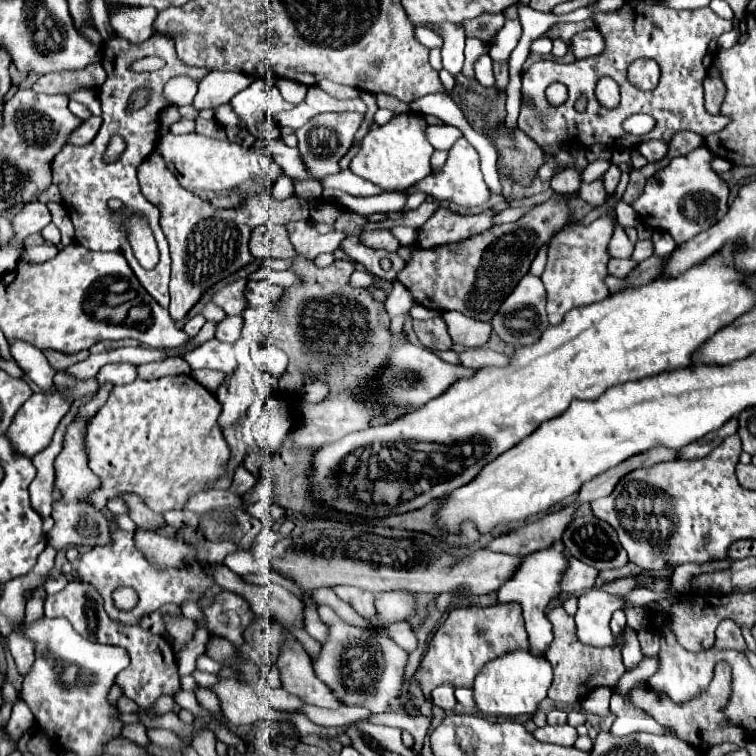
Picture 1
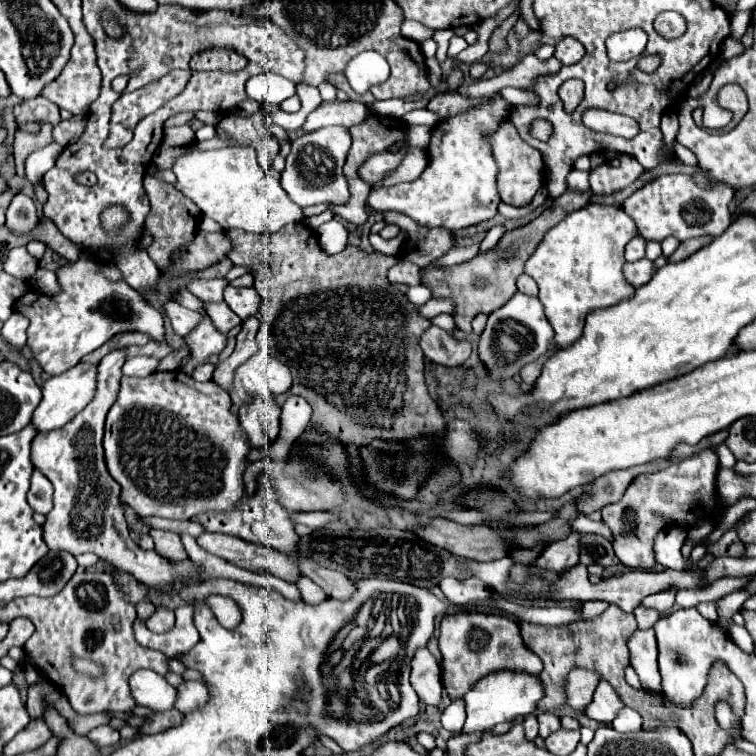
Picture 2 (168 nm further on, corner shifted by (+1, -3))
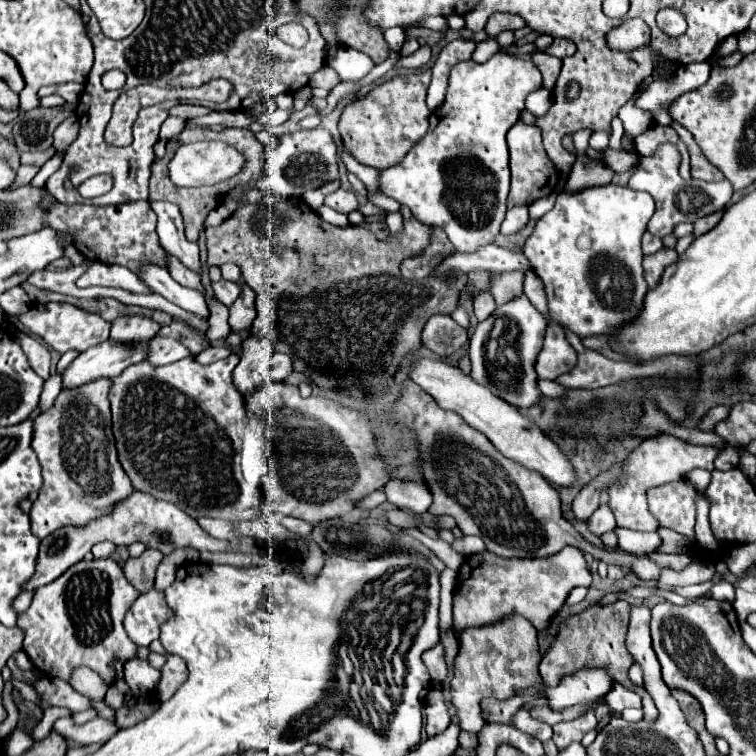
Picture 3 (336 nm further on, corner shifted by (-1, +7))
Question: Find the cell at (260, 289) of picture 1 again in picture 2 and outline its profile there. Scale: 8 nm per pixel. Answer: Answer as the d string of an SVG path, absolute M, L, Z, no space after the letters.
M226 286L224 302L242 320L246 320L248 316L258 316L260 296L258 296L258 292L254 288L234 288L234 286Z

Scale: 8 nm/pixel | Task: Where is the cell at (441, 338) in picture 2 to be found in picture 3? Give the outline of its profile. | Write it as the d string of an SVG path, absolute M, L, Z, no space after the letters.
M432 316L422 330L422 344L440 358L446 358L468 344L468 332L450 316Z

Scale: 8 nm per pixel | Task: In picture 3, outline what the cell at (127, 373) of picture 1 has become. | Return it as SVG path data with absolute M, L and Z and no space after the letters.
M154 336L148 342L148 352L146 352L146 362L150 362L152 366L164 366L170 362L176 362L180 358L190 356L190 352L176 342L174 338L162 338L162 336Z

